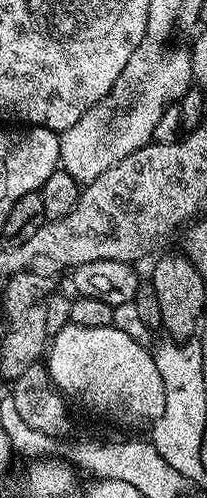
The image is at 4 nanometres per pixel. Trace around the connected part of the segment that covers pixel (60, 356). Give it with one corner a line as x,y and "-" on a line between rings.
73,323
67,324
62,330
54,333
45,353
45,363
47,372
51,376
51,381
63,393
64,397
71,402
76,400
81,407
88,408
95,416
104,416
105,419
112,420
115,424
124,424
127,428
144,428
144,430
147,430
155,425
157,418
161,418
161,413
165,411
165,382
161,382
161,374
157,374
157,362
154,355
144,345
133,342
133,338
129,338
129,334
121,334
121,330
117,330
114,326
109,328
90,328
89,326
77,326

